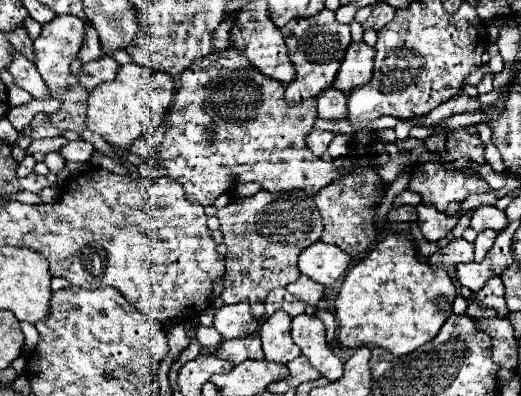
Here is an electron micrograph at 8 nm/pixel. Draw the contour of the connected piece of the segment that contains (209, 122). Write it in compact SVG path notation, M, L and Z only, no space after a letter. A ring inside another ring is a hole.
M226 48L218 54L208 54L196 60L192 68L188 68L184 76L180 76L180 82L182 88L176 96L174 108L170 110L170 126L160 144L160 156L168 176L172 176L184 186L188 200L210 206L228 188L246 182L258 182L266 192L302 188L308 196L314 196L320 188L328 186L332 180L336 180L336 176L340 176L340 172L336 172L330 162L316 158L306 148L306 136L310 134L314 120L318 118L316 98L304 100L296 106L288 106L284 102L284 86L256 72L256 68L252 68L250 62L244 60L240 50ZM208 128L216 130L212 142L206 140L206 136L210 134Z

